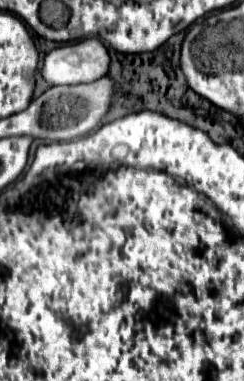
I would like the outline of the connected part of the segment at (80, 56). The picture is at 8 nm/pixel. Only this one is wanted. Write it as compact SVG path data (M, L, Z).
M90 37L50 51L44 59L42 75L52 85L78 85L106 75L108 65L108 49L100 39Z

